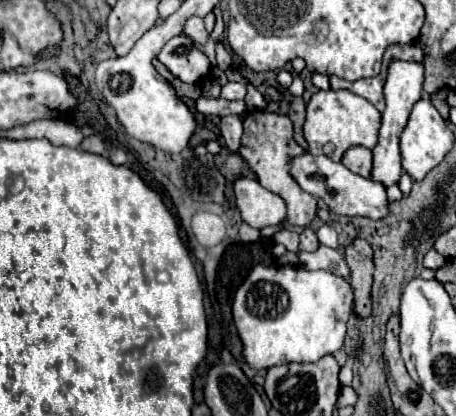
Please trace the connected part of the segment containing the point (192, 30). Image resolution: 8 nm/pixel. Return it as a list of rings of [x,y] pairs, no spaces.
[[[192,16],[185,22],[183,28],[184,34],[189,38],[192,38],[196,44],[204,44],[206,38],[208,38],[208,32],[204,28],[204,20],[200,16]]]

